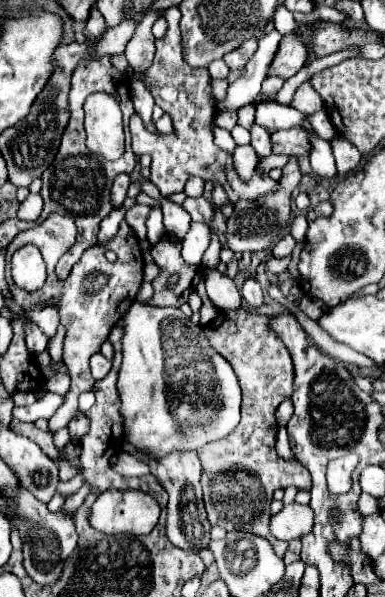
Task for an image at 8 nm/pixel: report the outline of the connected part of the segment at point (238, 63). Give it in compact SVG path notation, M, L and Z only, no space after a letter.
M248 39L248 41L244 41L244 45L240 45L240 49L236 49L236 51L232 51L232 53L224 55L226 65L228 65L232 71L236 71L236 69L242 71L242 69L246 67L248 59L256 53L256 47L258 47L256 39Z

